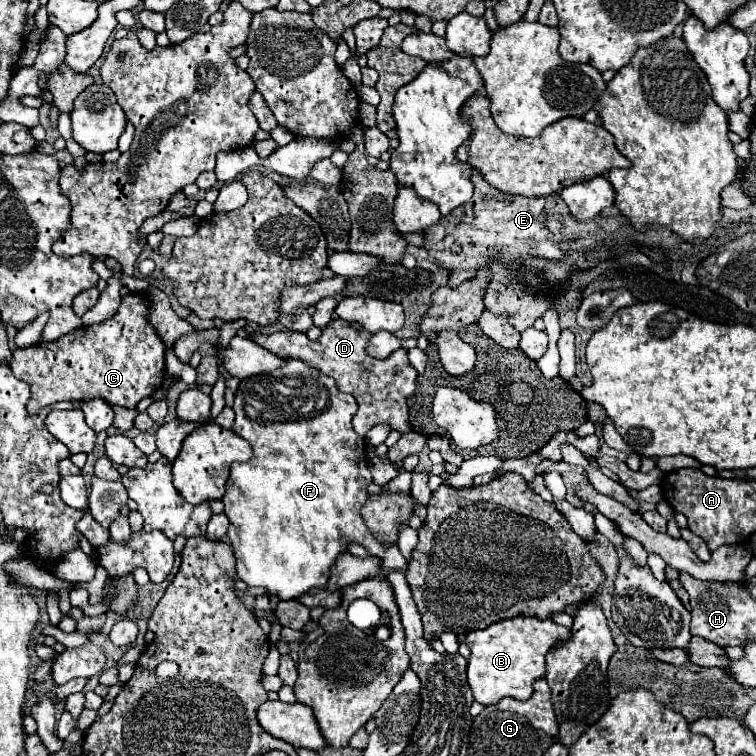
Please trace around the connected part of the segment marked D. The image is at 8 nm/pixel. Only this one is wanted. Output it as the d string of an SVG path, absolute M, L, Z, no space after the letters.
M339 318L331 320L325 326L321 338L317 338L317 340L309 340L305 334L289 332L289 330L273 332L273 334L255 332L251 336L251 340L255 344L267 348L269 352L273 352L277 356L283 356L283 358L303 360L307 366L335 378L337 388L341 392L353 394L357 404L359 404L357 416L353 418L353 428L359 436L365 436L377 424L387 424L391 430L397 430L399 434L409 434L411 424L409 424L409 404L407 404L407 400L417 390L417 376L419 374L411 366L405 348L395 350L385 360L371 358L365 352L369 338L371 338L371 334L367 330L351 328L351 324L347 324Z

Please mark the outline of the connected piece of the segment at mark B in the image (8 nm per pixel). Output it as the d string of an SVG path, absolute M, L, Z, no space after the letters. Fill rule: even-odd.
M525 616L495 622L483 630L475 630L475 632L467 634L465 642L471 648L471 658L469 658L469 666L467 666L467 680L471 686L473 698L483 706L495 704L501 698L517 698L517 700L531 698L533 682L545 676L545 656L553 650L553 646L567 642L567 638L571 638L569 628L555 624L551 618L539 620L539 618L525 618Z

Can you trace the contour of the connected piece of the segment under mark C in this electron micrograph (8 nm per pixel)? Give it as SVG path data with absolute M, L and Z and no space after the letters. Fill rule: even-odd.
M145 292L121 298L117 314L99 326L81 326L55 342L41 342L13 352L11 370L31 386L29 414L39 414L49 404L61 400L103 398L111 406L135 408L139 400L151 396L165 380L165 344L149 320L151 302Z

